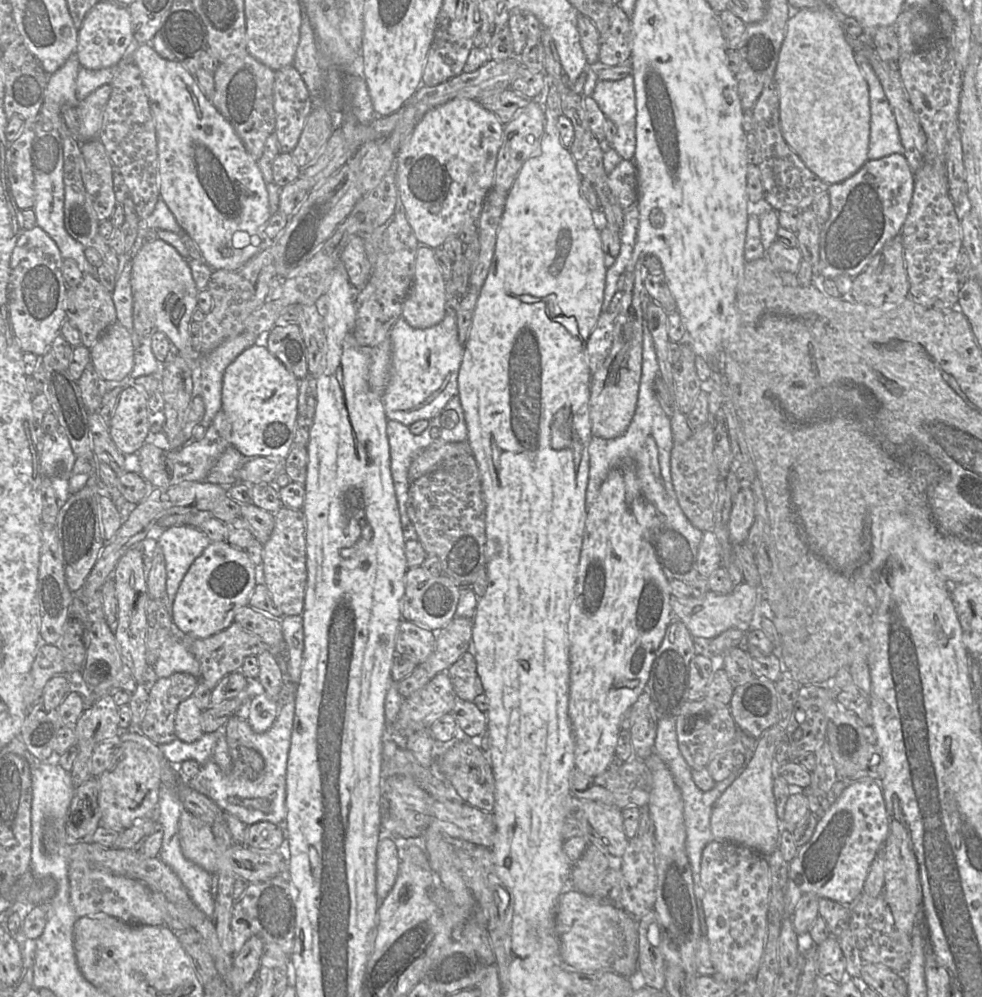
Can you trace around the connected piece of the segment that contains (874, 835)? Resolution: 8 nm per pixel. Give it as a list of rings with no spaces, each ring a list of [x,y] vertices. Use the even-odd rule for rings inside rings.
[[[861,778],[860,780],[853,782],[852,784],[847,786],[843,790],[841,795],[831,804],[830,808],[827,810],[824,816],[819,819],[811,839],[802,847],[799,847],[796,856],[793,858],[791,862],[788,862],[788,867],[789,867],[788,883],[784,897],[785,916],[792,917],[801,898],[809,893],[815,894],[819,899],[828,898],[830,900],[834,900],[845,905],[851,905],[858,898],[860,893],[863,892],[864,883],[867,878],[870,865],[877,856],[878,852],[881,850],[884,842],[888,837],[889,831],[890,831],[890,815],[886,807],[886,801],[880,783],[878,783],[877,781],[871,778]]]

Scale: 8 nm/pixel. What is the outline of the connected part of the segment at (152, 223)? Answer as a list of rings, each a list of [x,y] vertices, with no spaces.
[[[159,198],[152,214],[146,219],[138,221],[138,235],[130,252],[131,263],[134,256],[145,243],[144,238],[147,231],[151,229],[167,230],[179,234],[180,236],[185,232],[177,223],[175,216],[172,214],[165,201]]]

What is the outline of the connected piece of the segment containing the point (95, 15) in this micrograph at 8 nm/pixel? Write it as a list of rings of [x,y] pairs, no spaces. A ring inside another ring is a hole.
[[[98,1],[88,12],[78,29],[76,55],[81,67],[98,70],[118,64],[137,47],[133,42],[132,20],[128,8]]]

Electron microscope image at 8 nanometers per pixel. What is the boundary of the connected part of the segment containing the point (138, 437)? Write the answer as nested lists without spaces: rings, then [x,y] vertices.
[[[135,386],[126,387],[120,393],[108,431],[123,455],[137,453],[145,443],[149,433],[148,397]]]

